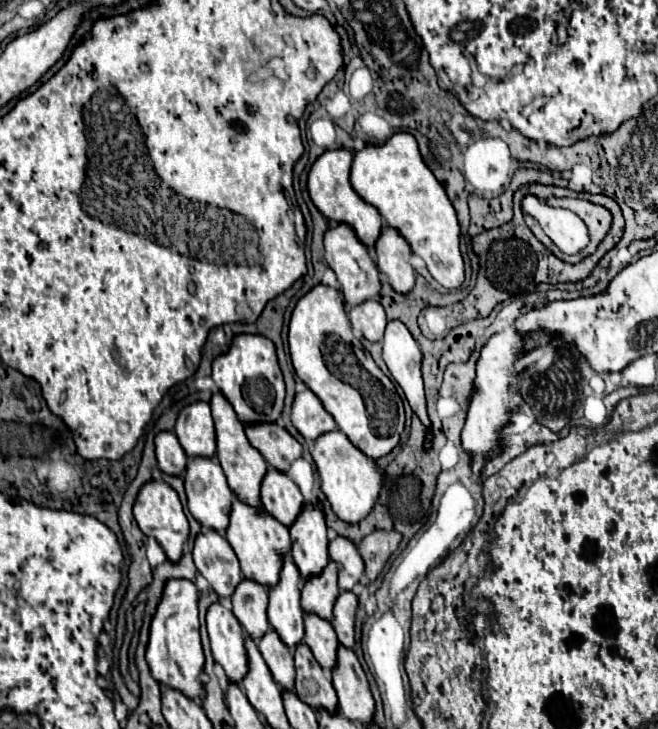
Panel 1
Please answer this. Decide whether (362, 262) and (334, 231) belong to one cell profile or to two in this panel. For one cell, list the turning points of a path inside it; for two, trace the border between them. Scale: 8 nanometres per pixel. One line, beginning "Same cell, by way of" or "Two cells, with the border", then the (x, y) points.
Same cell, by way of (350, 244)

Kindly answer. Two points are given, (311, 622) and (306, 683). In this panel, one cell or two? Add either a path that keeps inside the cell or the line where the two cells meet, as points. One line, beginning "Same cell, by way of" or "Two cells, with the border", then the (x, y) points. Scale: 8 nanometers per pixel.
Two cells, with the border (304, 643), (309, 646), (315, 660), (329, 675)

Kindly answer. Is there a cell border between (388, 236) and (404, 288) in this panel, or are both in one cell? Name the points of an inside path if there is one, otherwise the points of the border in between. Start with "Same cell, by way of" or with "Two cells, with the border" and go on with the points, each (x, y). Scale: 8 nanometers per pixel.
Same cell, by way of (391, 263)

